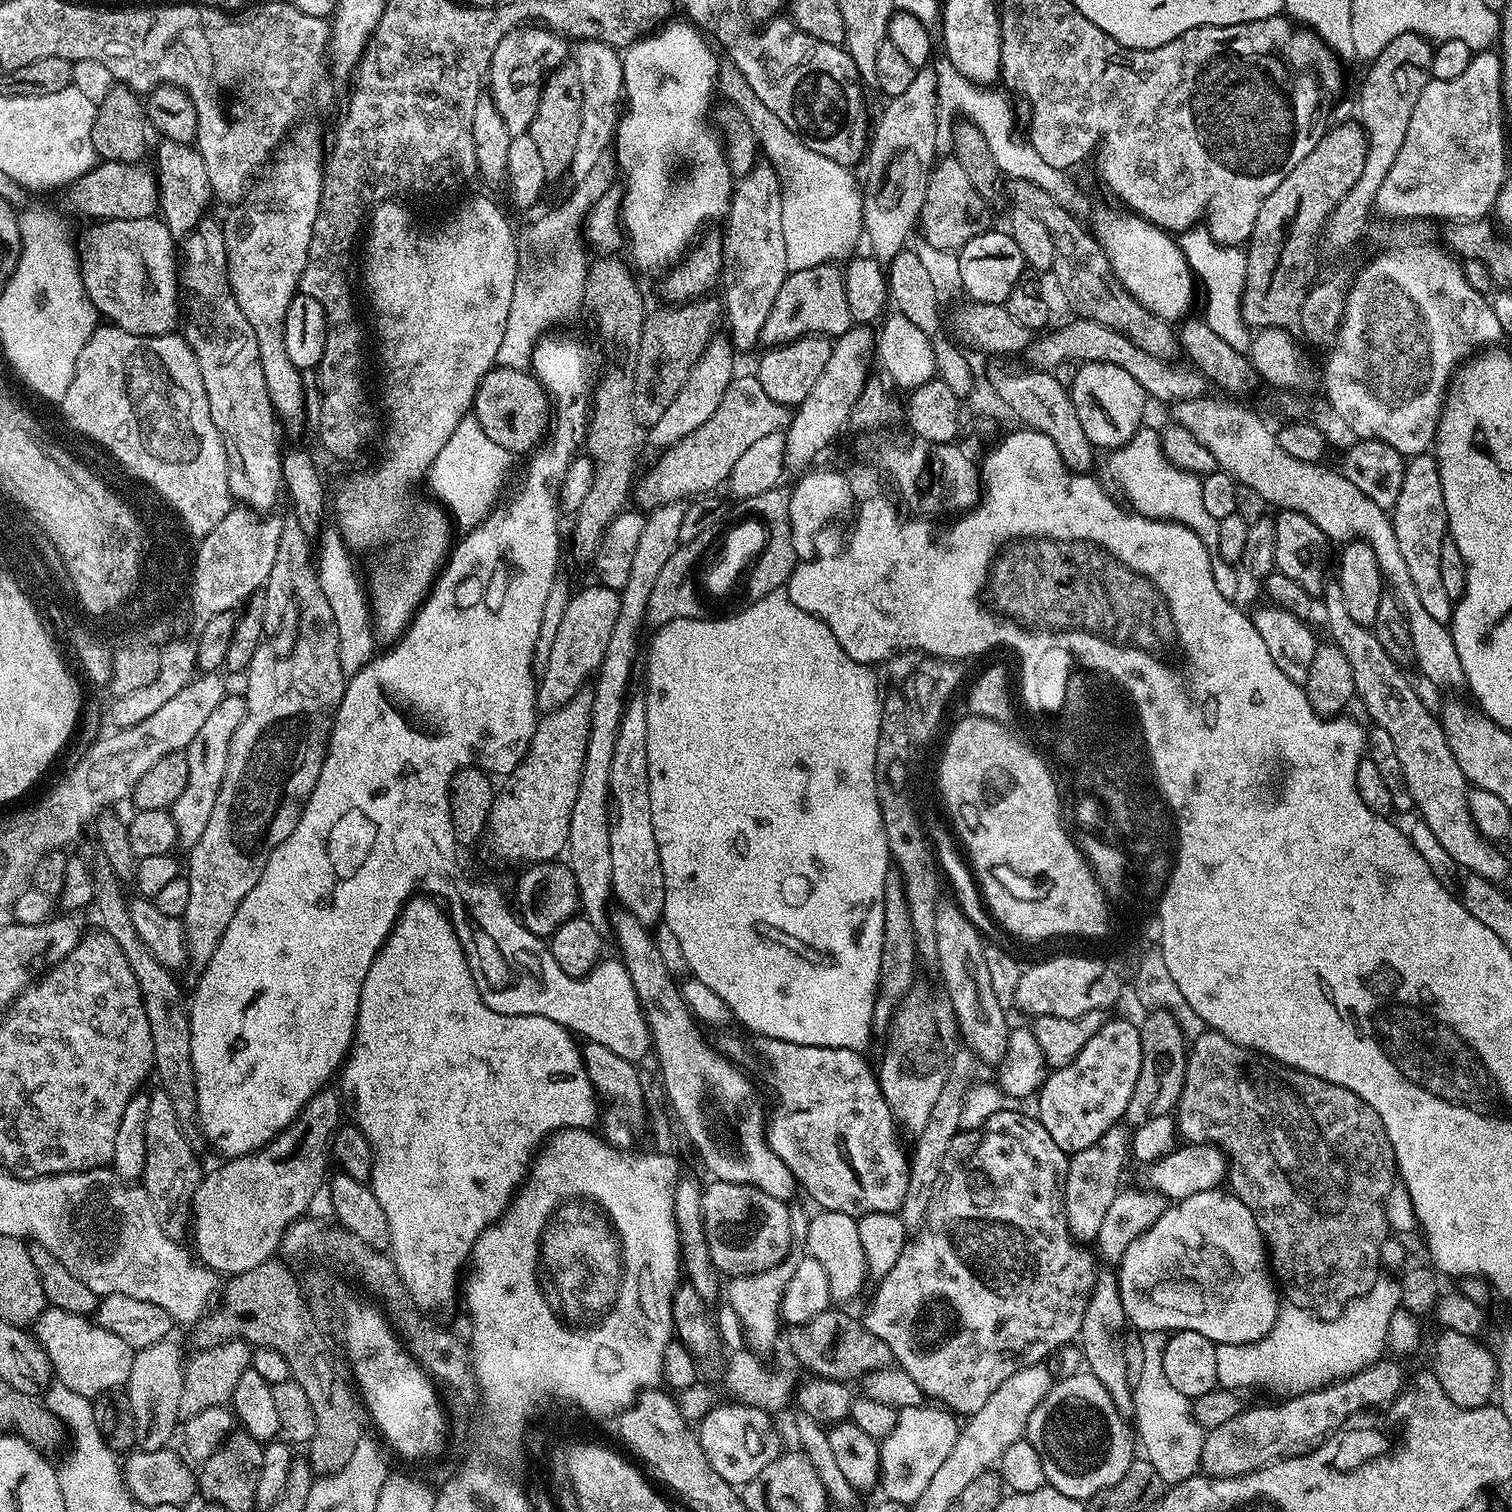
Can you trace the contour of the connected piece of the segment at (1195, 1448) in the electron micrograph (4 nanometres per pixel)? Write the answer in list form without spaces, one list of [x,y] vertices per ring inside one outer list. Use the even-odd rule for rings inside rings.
[[[1146,1332],[1141,1335],[1143,1364],[1146,1366],[1142,1366],[1142,1374],[1134,1381],[1135,1391],[1132,1394],[1132,1405],[1134,1407],[1134,1428],[1138,1433],[1139,1443],[1140,1440],[1144,1443],[1143,1455],[1154,1466],[1154,1470],[1158,1470],[1158,1474],[1162,1474],[1165,1485],[1171,1486],[1200,1472],[1200,1455],[1206,1429],[1193,1418],[1180,1422],[1180,1424],[1166,1426],[1162,1430],[1162,1434],[1158,1434],[1158,1442],[1154,1438],[1154,1412],[1156,1412],[1156,1408],[1160,1408],[1160,1403],[1168,1400],[1168,1396],[1176,1396],[1176,1404],[1184,1404],[1185,1414],[1192,1412],[1191,1399],[1179,1393],[1171,1383],[1168,1384],[1168,1388],[1156,1388],[1156,1378],[1162,1378],[1162,1354],[1165,1339],[1166,1336],[1163,1332]],[[1140,1392],[1152,1394],[1149,1404],[1144,1405],[1144,1396]]]

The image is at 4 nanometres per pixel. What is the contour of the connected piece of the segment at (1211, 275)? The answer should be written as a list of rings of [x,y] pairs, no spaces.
[[[1193,226],[1183,233],[1178,240],[1181,251],[1184,252],[1186,262],[1192,268],[1192,275],[1198,281],[1199,287],[1204,292],[1204,312],[1202,318],[1210,326],[1210,330],[1214,330],[1214,334],[1218,334],[1218,338],[1223,338],[1227,344],[1234,346],[1234,350],[1247,353],[1252,346],[1253,333],[1242,318],[1242,310],[1240,303],[1242,302],[1242,294],[1244,293],[1244,283],[1246,282],[1246,266],[1248,265],[1248,257],[1239,247],[1221,246],[1212,238],[1211,232],[1204,226]]]

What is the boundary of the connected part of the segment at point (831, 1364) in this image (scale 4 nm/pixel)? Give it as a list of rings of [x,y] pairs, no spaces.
[[[829,1310],[810,1322],[797,1324],[791,1329],[788,1344],[792,1352],[817,1377],[825,1380],[853,1382],[864,1378],[869,1372],[887,1368],[893,1363],[892,1351],[886,1342],[874,1338],[870,1330],[859,1319],[844,1312]]]

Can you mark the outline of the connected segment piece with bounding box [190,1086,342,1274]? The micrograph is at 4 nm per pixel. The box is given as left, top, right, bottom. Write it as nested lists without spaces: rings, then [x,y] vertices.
[[[328,1086],[315,1092],[295,1120],[270,1143],[257,1152],[225,1159],[221,1168],[214,1169],[209,1176],[207,1173],[201,1179],[192,1199],[190,1237],[192,1236],[191,1247],[194,1249],[195,1259],[203,1267],[210,1268],[217,1274],[235,1274],[254,1270],[254,1266],[262,1266],[277,1255],[284,1231],[307,1213],[312,1195],[325,1187],[324,1171],[330,1165],[332,1138],[342,1124],[340,1104],[342,1105],[342,1096],[335,1087]]]

